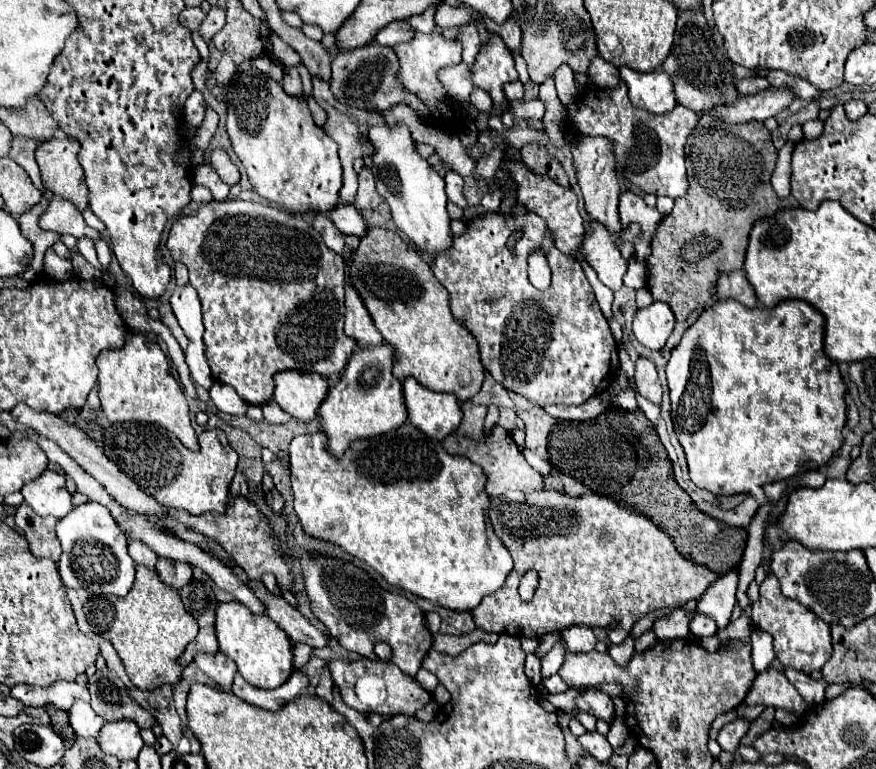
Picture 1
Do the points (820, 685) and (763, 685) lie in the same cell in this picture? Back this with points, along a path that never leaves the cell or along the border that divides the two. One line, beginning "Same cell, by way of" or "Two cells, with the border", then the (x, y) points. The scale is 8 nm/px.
Two cells, with the border (784, 672), (809, 707)

